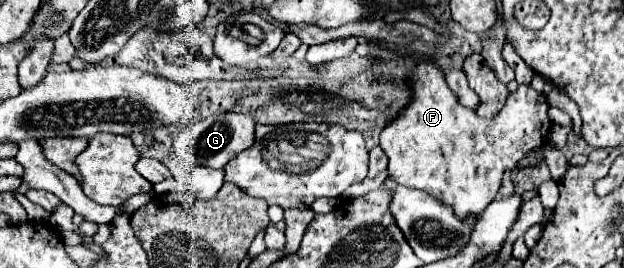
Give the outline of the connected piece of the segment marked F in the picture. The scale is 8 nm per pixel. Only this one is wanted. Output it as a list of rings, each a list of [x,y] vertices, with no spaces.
[[[421,62],[415,68],[411,88],[413,102],[381,132],[381,148],[389,158],[389,176],[397,184],[425,190],[429,196],[443,200],[445,206],[453,208],[459,220],[465,220],[467,216],[477,218],[497,196],[503,172],[507,168],[517,168],[519,160],[525,158],[525,154],[529,154],[531,150],[542,146],[547,134],[550,134],[551,121],[547,116],[547,98],[527,84],[519,86],[515,92],[509,94],[505,106],[495,116],[495,120],[479,120],[473,110],[461,106],[451,88],[447,86],[445,76],[431,62]]]

